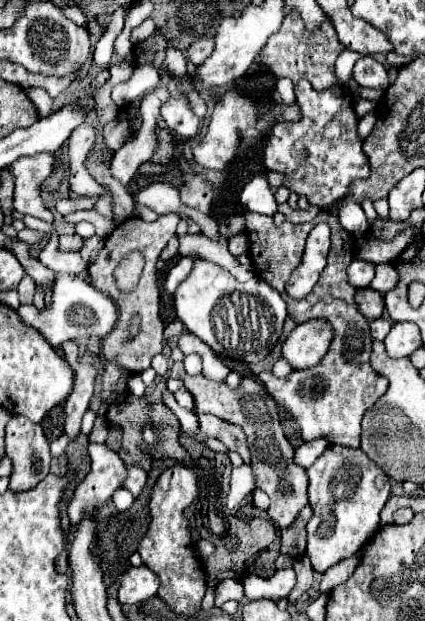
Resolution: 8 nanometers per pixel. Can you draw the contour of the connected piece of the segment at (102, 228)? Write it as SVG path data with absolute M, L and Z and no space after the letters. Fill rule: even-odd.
M80 210L74 213L64 216L64 220L68 223L78 223L80 221L91 222L95 226L96 232L98 232L98 237L104 239L108 237L114 230L114 224L112 220L106 220L102 218L100 214L94 211Z

